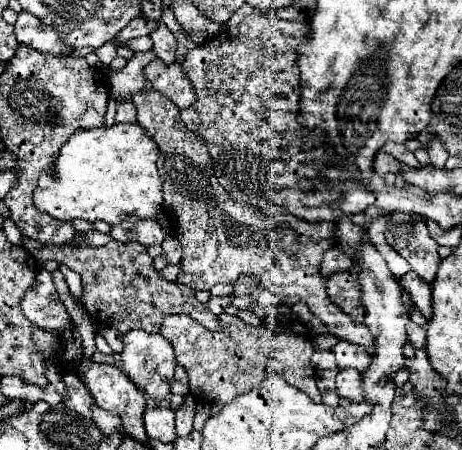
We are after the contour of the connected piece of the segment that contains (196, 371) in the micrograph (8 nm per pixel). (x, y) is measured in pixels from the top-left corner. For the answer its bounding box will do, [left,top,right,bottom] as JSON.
[160,312,320,404]

